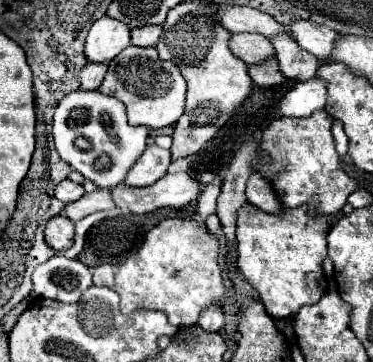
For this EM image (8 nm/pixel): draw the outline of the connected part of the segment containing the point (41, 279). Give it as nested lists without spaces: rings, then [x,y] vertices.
[[[54,255],[32,273],[34,293],[60,303],[76,303],[92,285],[92,271],[78,259]]]

